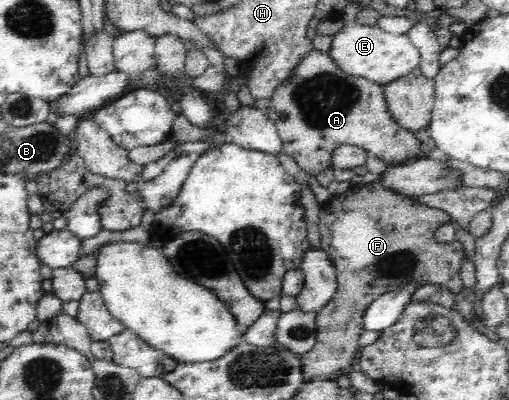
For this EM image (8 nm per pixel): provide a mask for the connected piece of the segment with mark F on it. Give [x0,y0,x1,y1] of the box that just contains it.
[301,181,465,383]

